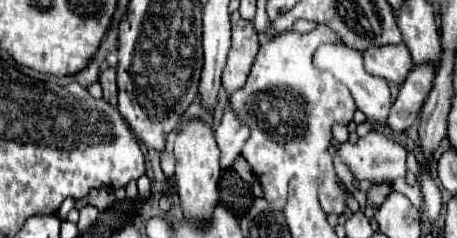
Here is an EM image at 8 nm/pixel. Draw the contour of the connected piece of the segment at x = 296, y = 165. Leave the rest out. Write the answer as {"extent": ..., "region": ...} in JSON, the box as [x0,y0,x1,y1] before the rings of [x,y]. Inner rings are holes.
{"extent":[228,25,356,215],"region":[[[318,25],[310,33],[290,33],[290,31],[286,31],[282,35],[272,37],[270,41],[264,41],[260,45],[258,55],[256,55],[256,61],[252,65],[248,81],[244,83],[244,87],[240,87],[236,93],[230,95],[228,103],[234,109],[236,117],[250,127],[250,137],[242,147],[242,157],[250,163],[258,181],[262,183],[264,199],[276,211],[282,211],[282,207],[284,207],[290,179],[300,175],[300,173],[314,175],[318,180],[320,179],[320,186],[324,186],[330,191],[330,193],[324,194],[330,194],[330,196],[326,199],[323,199],[322,196],[322,199],[320,199],[321,207],[325,213],[340,215],[346,209],[344,195],[336,185],[336,171],[334,171],[333,158],[328,155],[328,145],[330,145],[330,139],[332,139],[332,127],[334,125],[348,125],[352,121],[356,105],[352,101],[350,91],[344,85],[340,85],[340,81],[336,81],[330,73],[318,71],[312,65],[312,55],[316,51],[316,45],[320,45],[324,41],[336,41],[336,39],[338,39],[338,35],[332,29],[328,29],[326,25]],[[264,99],[276,99],[276,125],[260,125],[258,107],[262,105]]]}

